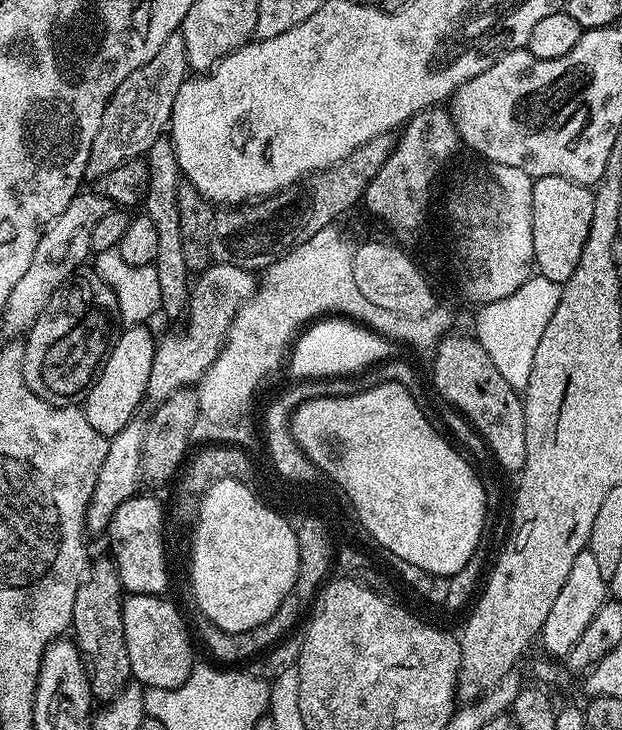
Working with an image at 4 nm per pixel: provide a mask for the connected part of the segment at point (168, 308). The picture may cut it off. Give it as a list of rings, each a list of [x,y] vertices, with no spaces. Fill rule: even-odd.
[[[161,138],[154,142],[148,151],[146,163],[150,170],[150,186],[146,190],[142,208],[150,222],[154,222],[154,231],[158,234],[158,254],[154,267],[158,274],[161,313],[172,320],[183,319],[188,309],[190,273],[182,258],[181,227],[178,224],[178,192],[182,177],[171,139]]]

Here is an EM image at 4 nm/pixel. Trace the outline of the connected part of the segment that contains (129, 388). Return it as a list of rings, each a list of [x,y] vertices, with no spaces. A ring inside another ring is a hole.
[[[132,324],[115,337],[109,349],[106,367],[100,373],[84,401],[84,417],[94,430],[106,437],[116,436],[133,421],[136,406],[145,399],[156,353],[156,338],[144,324]]]

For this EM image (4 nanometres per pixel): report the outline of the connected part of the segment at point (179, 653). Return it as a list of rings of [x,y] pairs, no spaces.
[[[131,594],[125,595],[123,597],[122,603],[120,605],[120,609],[122,610],[122,626],[124,627],[124,633],[126,634],[126,654],[130,654],[130,666],[132,667],[132,676],[135,677],[137,681],[145,689],[149,688],[164,688],[160,690],[171,690],[173,688],[180,688],[188,681],[189,676],[192,674],[192,669],[194,667],[194,661],[192,661],[192,640],[194,644],[194,636],[188,633],[188,624],[184,621],[184,616],[179,612],[178,609],[175,608],[174,605],[171,604],[170,601],[164,600],[163,595],[158,596],[147,596],[146,594],[138,594],[137,596],[133,596]]]

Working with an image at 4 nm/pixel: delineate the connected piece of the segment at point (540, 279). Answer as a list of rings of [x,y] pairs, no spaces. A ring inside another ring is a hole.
[[[534,274],[509,298],[483,304],[477,309],[478,314],[472,330],[474,338],[490,355],[490,360],[494,362],[495,369],[502,378],[517,392],[522,392],[529,384],[530,369],[535,351],[538,350],[539,339],[563,299],[564,291],[561,285],[545,276]]]

